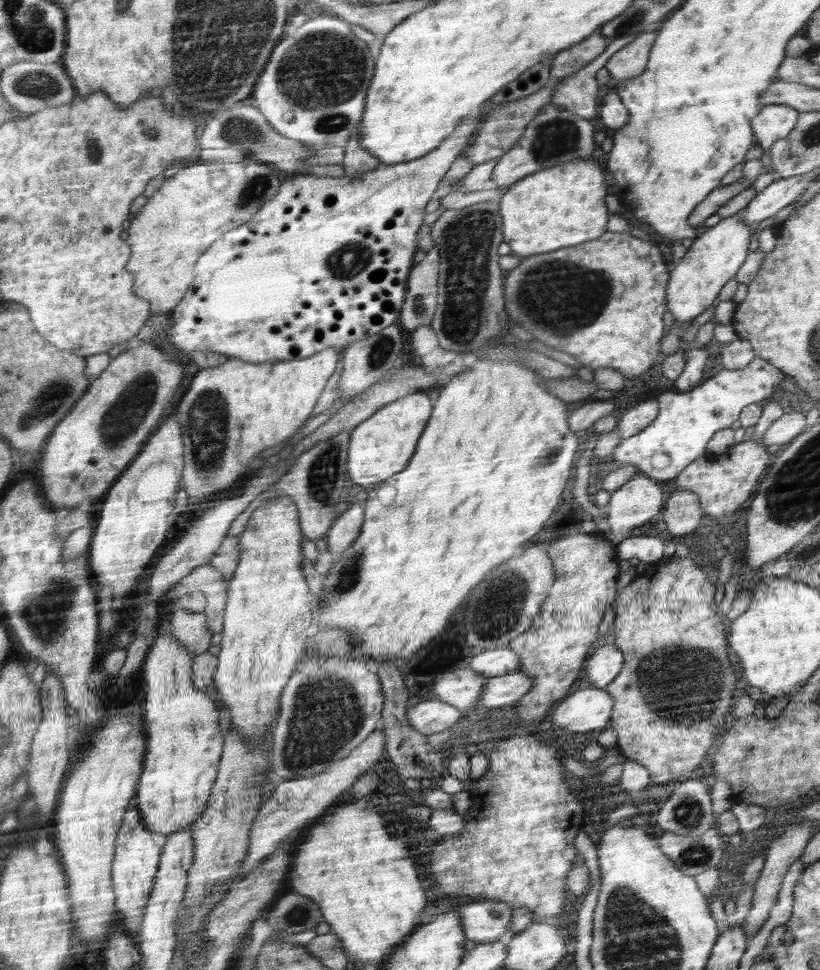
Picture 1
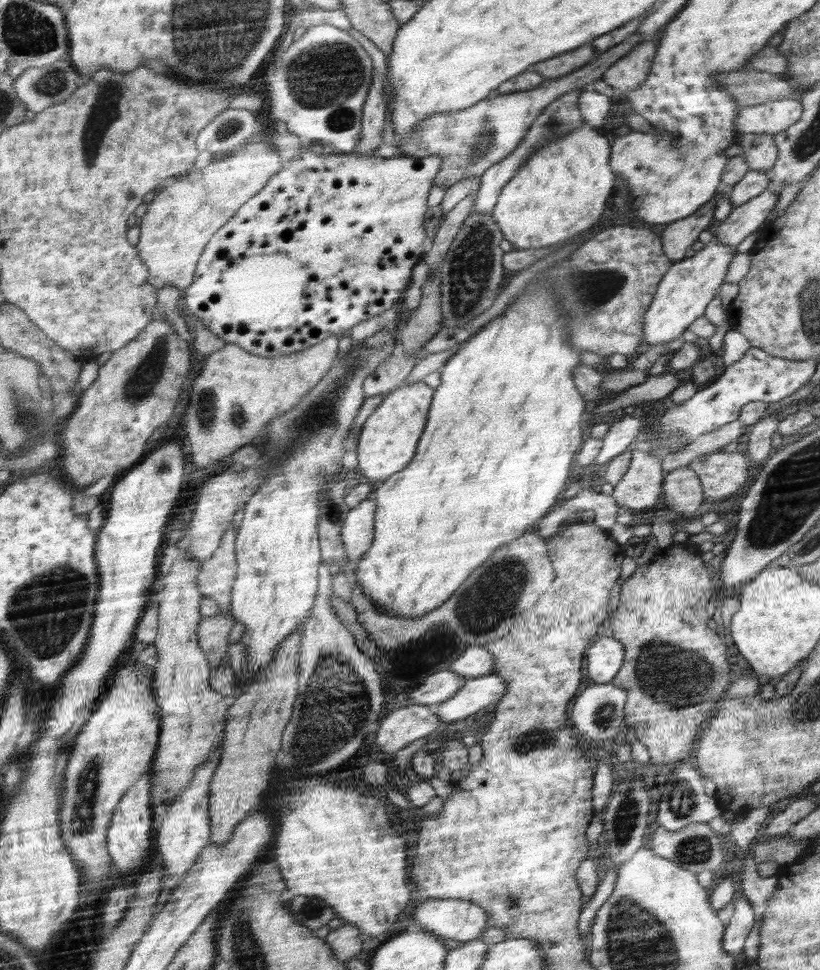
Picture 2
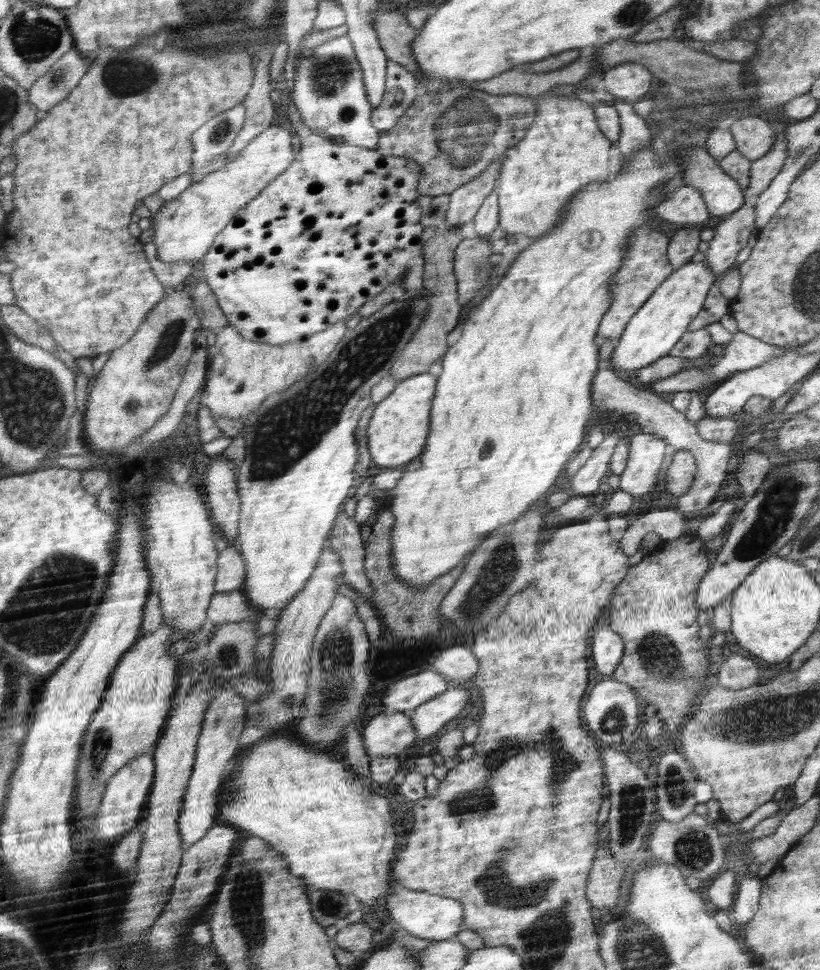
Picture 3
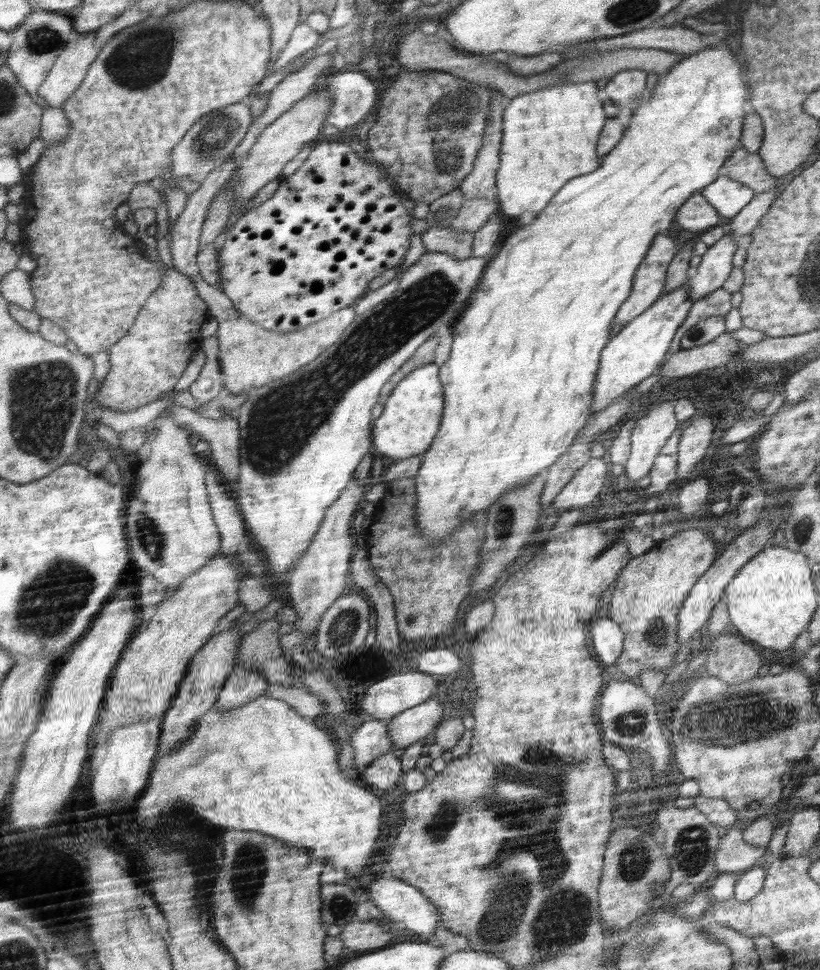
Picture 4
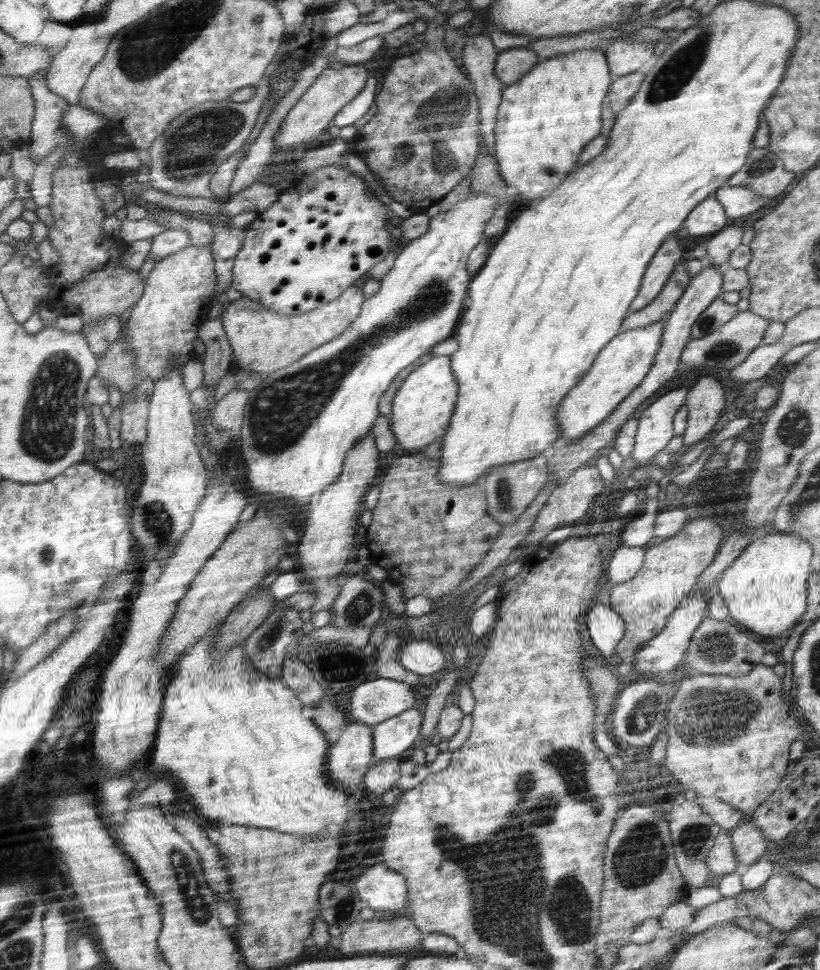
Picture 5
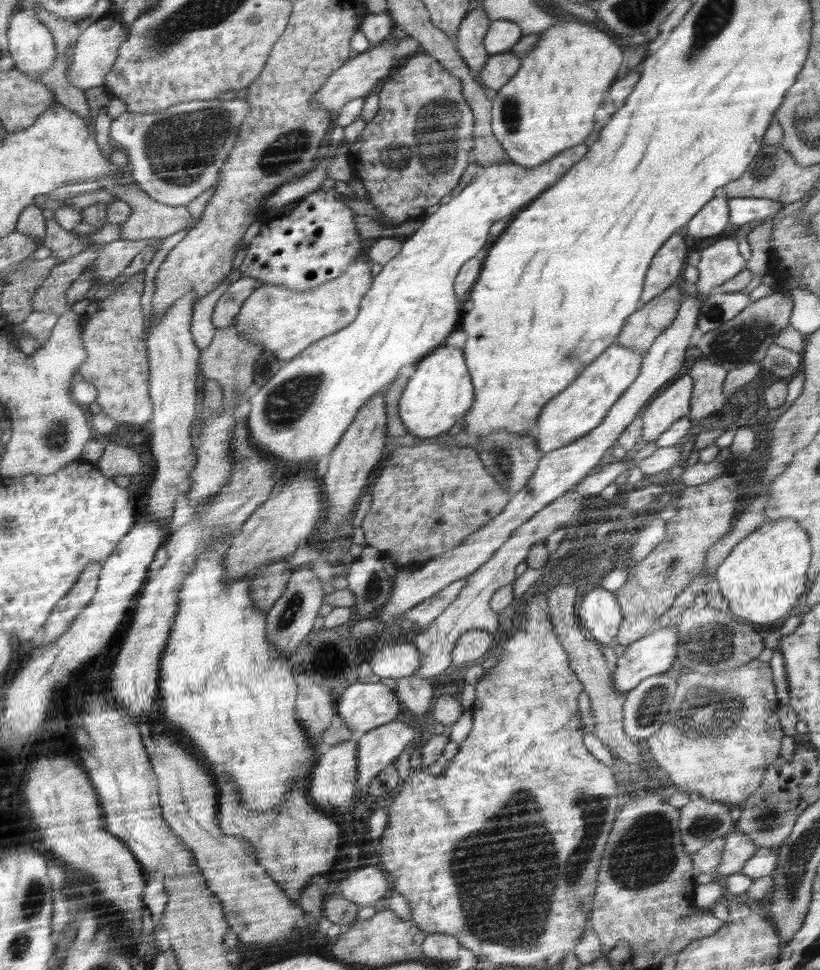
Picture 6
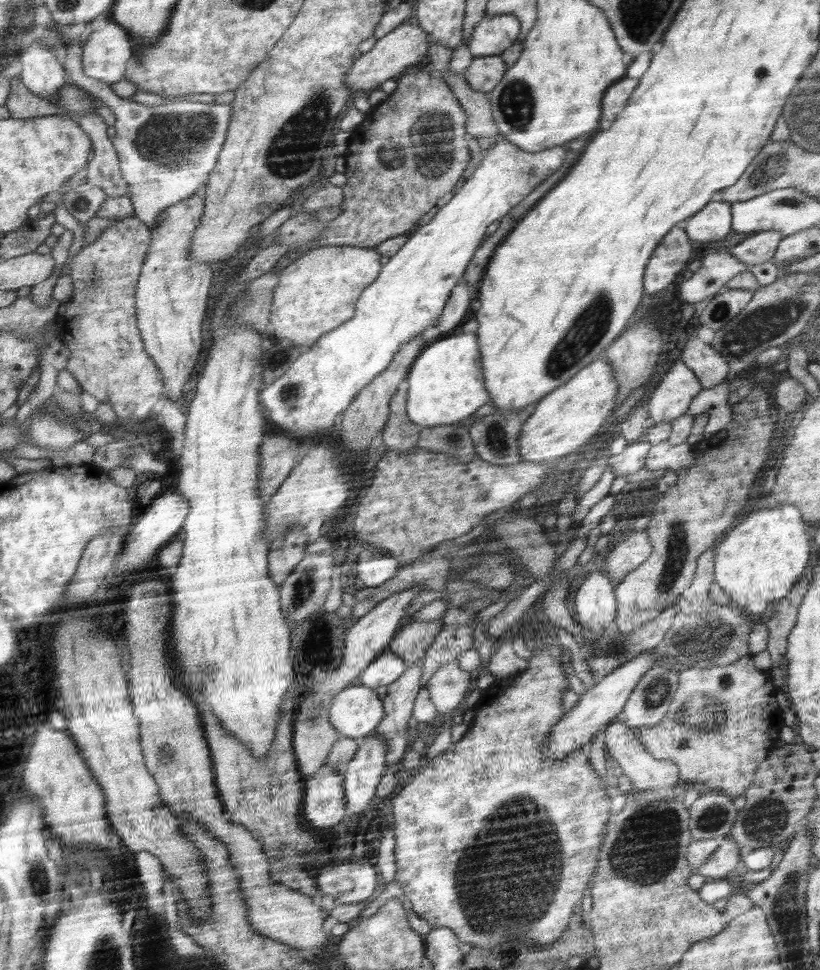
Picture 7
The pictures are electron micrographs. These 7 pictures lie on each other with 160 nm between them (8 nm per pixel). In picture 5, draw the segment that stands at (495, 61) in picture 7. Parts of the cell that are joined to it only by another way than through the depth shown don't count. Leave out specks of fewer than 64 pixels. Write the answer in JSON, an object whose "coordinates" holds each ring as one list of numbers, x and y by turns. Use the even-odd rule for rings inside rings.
{"coordinates":[[518,47,500,53,496,62,496,76,504,85,510,85,523,78,539,64,540,56,532,49]]}

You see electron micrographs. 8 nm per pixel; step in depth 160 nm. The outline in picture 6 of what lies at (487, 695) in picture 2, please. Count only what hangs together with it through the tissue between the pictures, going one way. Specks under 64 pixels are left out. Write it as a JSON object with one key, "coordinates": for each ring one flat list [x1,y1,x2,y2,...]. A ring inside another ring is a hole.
{"coordinates":[[395,719,357,736,356,756,359,763,356,769,356,788,368,786,383,768,392,765,406,746,413,743,414,734,409,724]]}

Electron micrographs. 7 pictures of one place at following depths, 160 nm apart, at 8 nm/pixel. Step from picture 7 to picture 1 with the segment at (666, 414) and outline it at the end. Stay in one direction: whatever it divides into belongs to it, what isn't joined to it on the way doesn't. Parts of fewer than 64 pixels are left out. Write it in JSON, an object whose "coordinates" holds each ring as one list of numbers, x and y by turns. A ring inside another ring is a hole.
{"coordinates":[[639,471,624,487,610,494,607,514,613,542,618,545,630,538,634,528,656,516,662,508,664,495,658,482]]}

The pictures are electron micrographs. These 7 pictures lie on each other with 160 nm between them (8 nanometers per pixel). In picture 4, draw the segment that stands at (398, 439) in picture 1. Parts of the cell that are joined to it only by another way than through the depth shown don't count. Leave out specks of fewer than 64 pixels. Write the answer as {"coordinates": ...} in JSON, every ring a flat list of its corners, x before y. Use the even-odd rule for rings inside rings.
{"coordinates":[[424,364,408,374,388,395,383,411,372,431,377,458,389,456,396,460,423,455,439,432,444,408,442,383,438,380,438,364]]}

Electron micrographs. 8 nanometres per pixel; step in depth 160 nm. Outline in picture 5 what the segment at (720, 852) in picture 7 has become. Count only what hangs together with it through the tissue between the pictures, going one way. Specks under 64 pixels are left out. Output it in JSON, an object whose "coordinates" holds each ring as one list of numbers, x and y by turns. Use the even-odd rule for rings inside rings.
{"coordinates":[[744,821,730,831,734,856,741,870,754,864,766,853,768,840,763,832,754,825]]}

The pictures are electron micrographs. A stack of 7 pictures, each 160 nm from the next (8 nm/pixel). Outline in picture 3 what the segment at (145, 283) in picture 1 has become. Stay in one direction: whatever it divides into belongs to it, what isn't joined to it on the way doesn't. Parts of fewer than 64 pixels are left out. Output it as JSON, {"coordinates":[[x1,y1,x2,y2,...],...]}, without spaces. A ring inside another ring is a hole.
{"coordinates":[[269,125,269,127,259,134,256,138,253,138,237,155,234,160,231,160,227,165,224,165,218,170,213,170,210,172,202,180,191,183,191,185,180,194,176,198,173,198,170,201,164,201,160,210,157,212,155,219,151,220,152,230,154,230,154,236,152,236,152,244,156,246,156,257,158,257,158,261,162,262,176,262,176,261,194,261,194,263,200,262,200,259,207,255,208,250,210,250,212,244,215,241,215,237,220,234,221,231,227,227,227,224,231,222,232,219,235,218,235,215,238,214,242,208,246,207,251,200,254,200,256,196,259,195,259,192,262,192,264,188,272,182,272,180,278,178,283,174,284,171,287,170,288,167,291,166,292,162,295,160,295,154,292,151,292,145,290,145,290,131,286,128,283,128,281,125]]}

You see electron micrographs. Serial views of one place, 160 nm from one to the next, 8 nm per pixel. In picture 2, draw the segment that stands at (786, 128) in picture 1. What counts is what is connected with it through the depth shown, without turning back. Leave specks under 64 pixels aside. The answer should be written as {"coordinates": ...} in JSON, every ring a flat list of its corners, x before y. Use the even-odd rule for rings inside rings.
{"coordinates":[[784,98,756,106,741,107,735,120,737,132,776,135,792,126,802,114,797,98]]}

